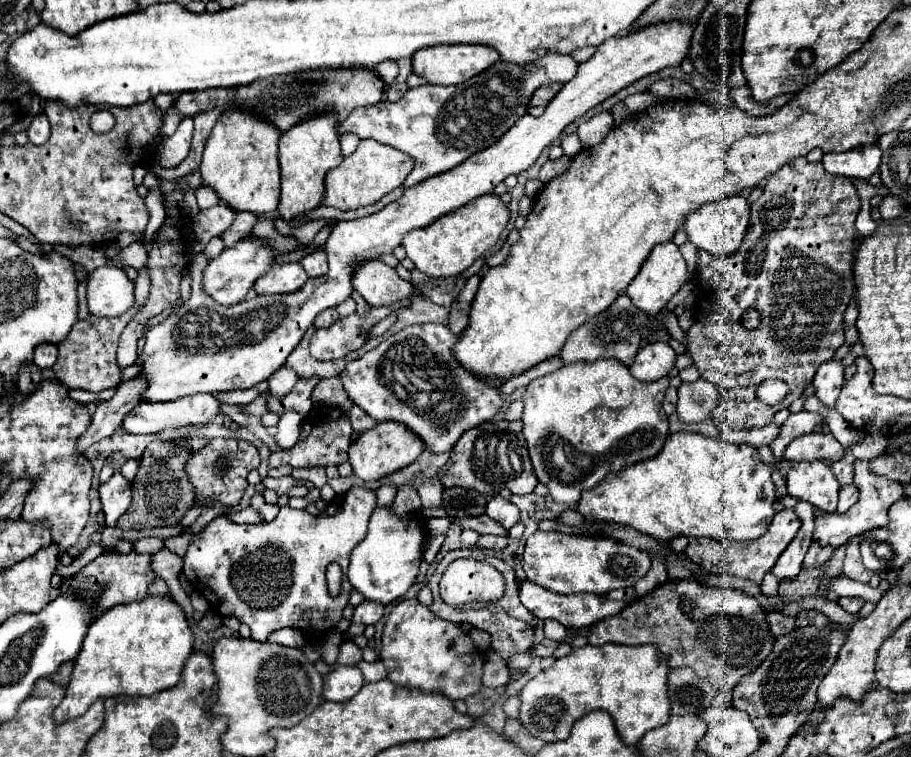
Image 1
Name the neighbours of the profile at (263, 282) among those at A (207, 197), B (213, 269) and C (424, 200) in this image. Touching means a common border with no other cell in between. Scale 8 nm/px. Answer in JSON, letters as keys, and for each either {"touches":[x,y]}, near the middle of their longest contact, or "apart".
{"A":"apart","B":{"touches":[262,274]},"C":{"touches":[285,293]}}

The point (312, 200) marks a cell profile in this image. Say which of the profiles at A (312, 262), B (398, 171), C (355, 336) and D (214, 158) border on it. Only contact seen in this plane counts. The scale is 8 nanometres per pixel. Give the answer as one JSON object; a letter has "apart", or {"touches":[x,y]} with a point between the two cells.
{"A":"apart","B":{"touches":[324,179]},"C":"apart","D":{"touches":[279,171]}}

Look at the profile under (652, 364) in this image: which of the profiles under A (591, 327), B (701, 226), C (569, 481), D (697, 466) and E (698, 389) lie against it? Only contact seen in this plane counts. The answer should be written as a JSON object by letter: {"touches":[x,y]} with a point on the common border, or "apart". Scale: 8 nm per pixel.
{"A":{"touches":[634,358]},"B":"apart","C":{"touches":[642,380]},"D":"apart","E":"apart"}

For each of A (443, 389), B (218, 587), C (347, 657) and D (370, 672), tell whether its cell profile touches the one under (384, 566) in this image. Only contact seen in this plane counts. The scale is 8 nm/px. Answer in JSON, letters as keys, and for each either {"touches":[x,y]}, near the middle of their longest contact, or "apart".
{"A":"apart","B":{"touches":[354,546]},"C":"apart","D":"apart"}

